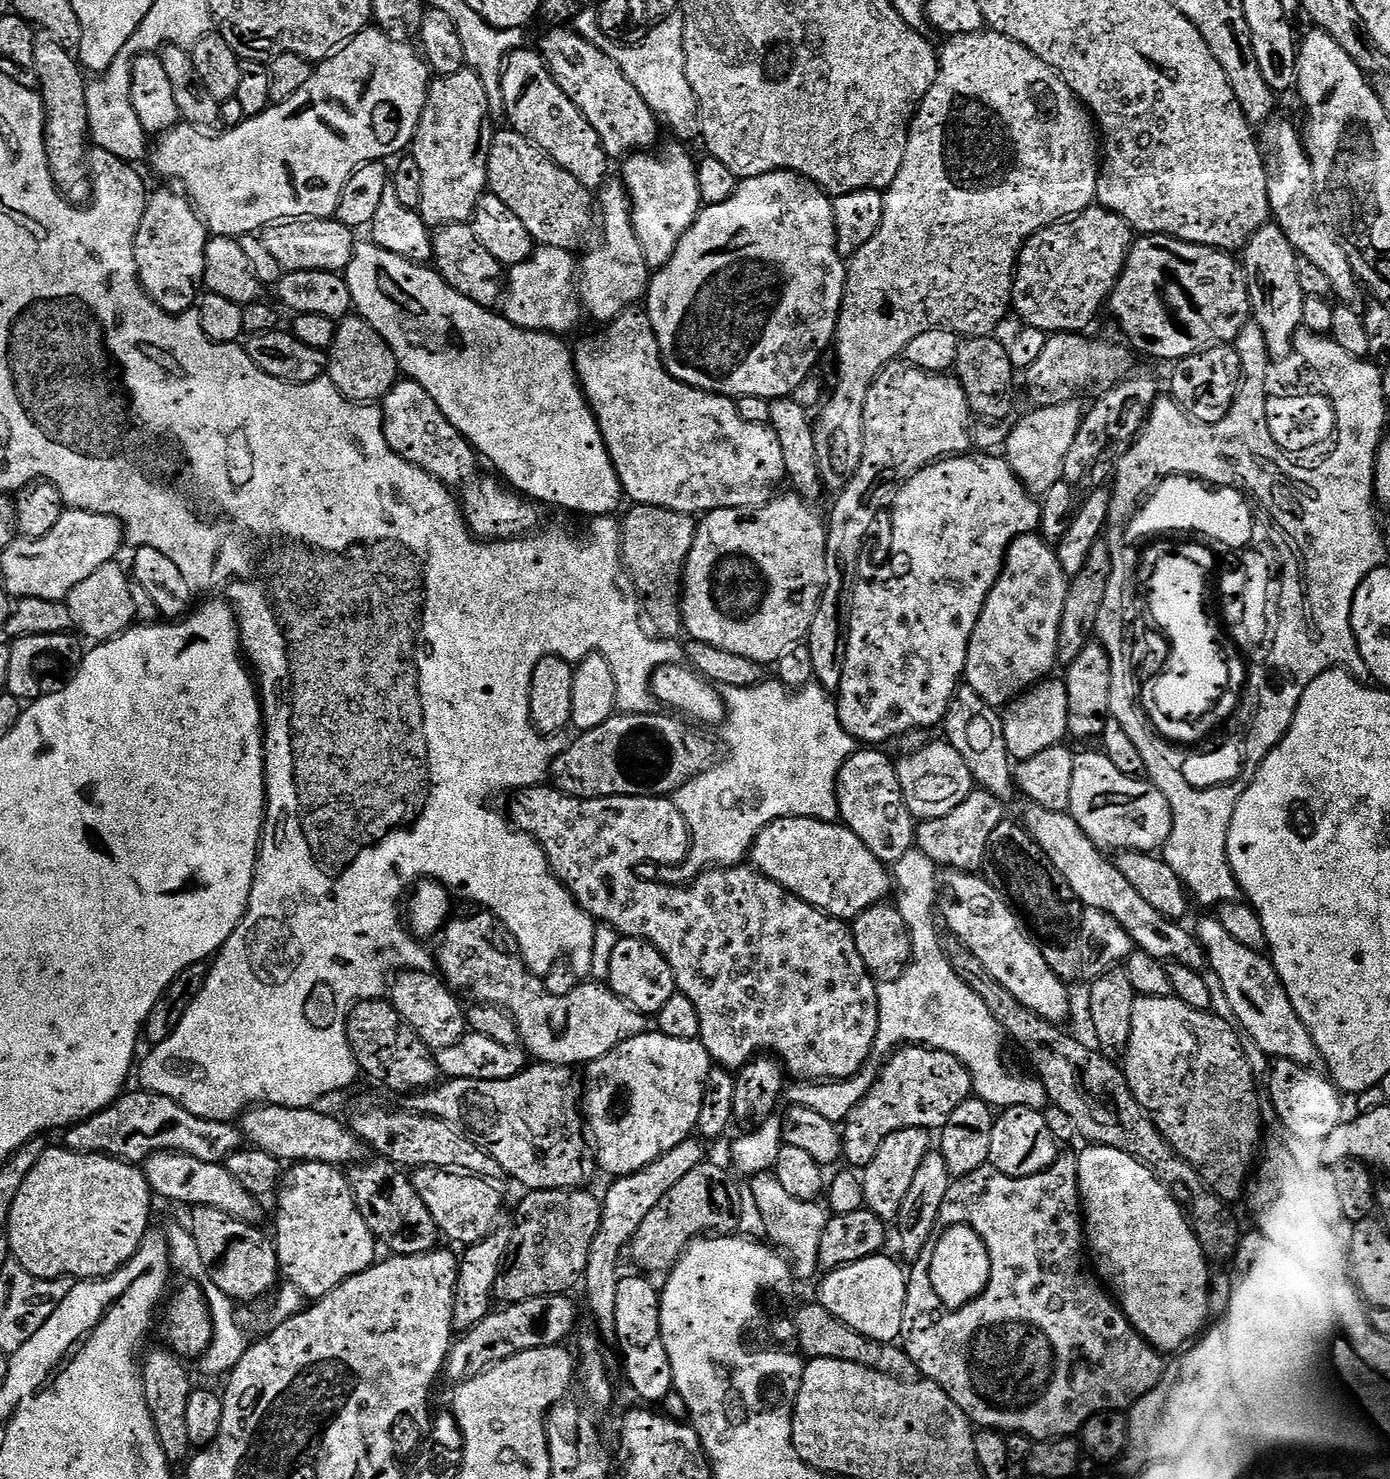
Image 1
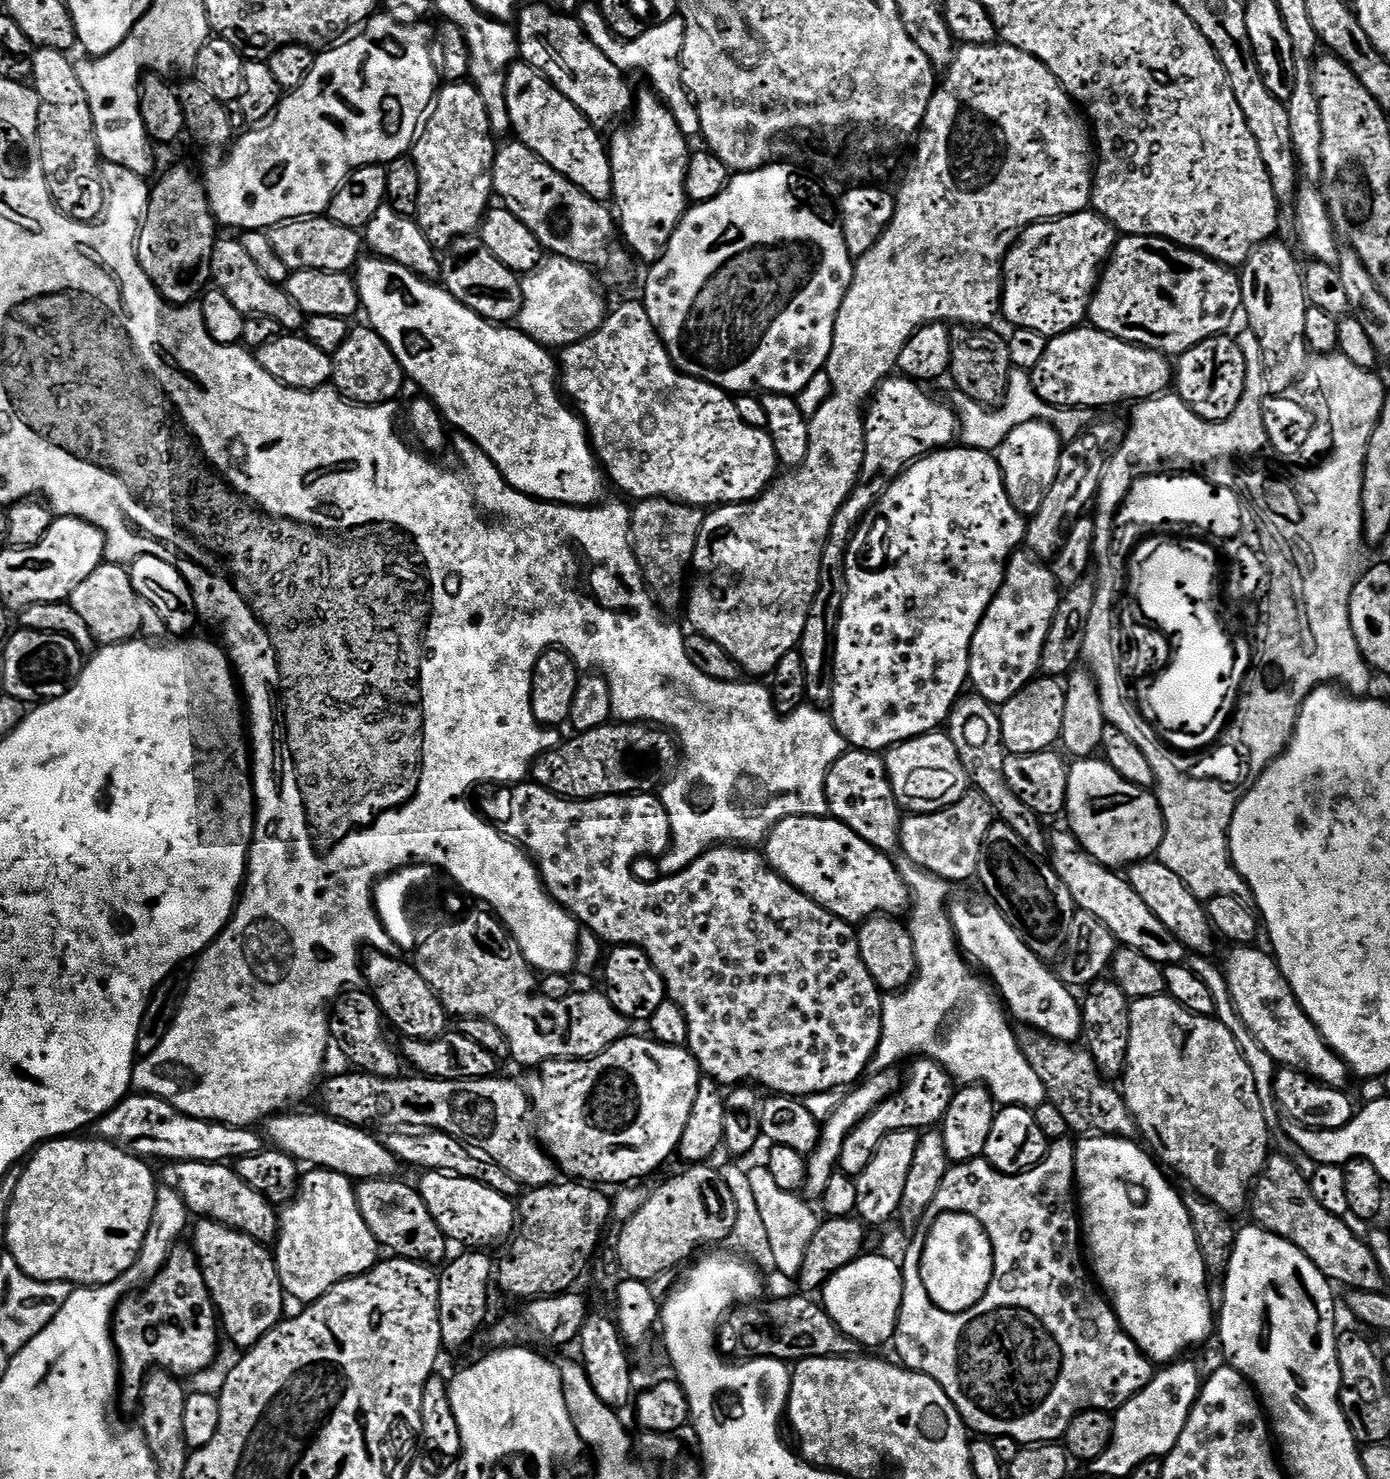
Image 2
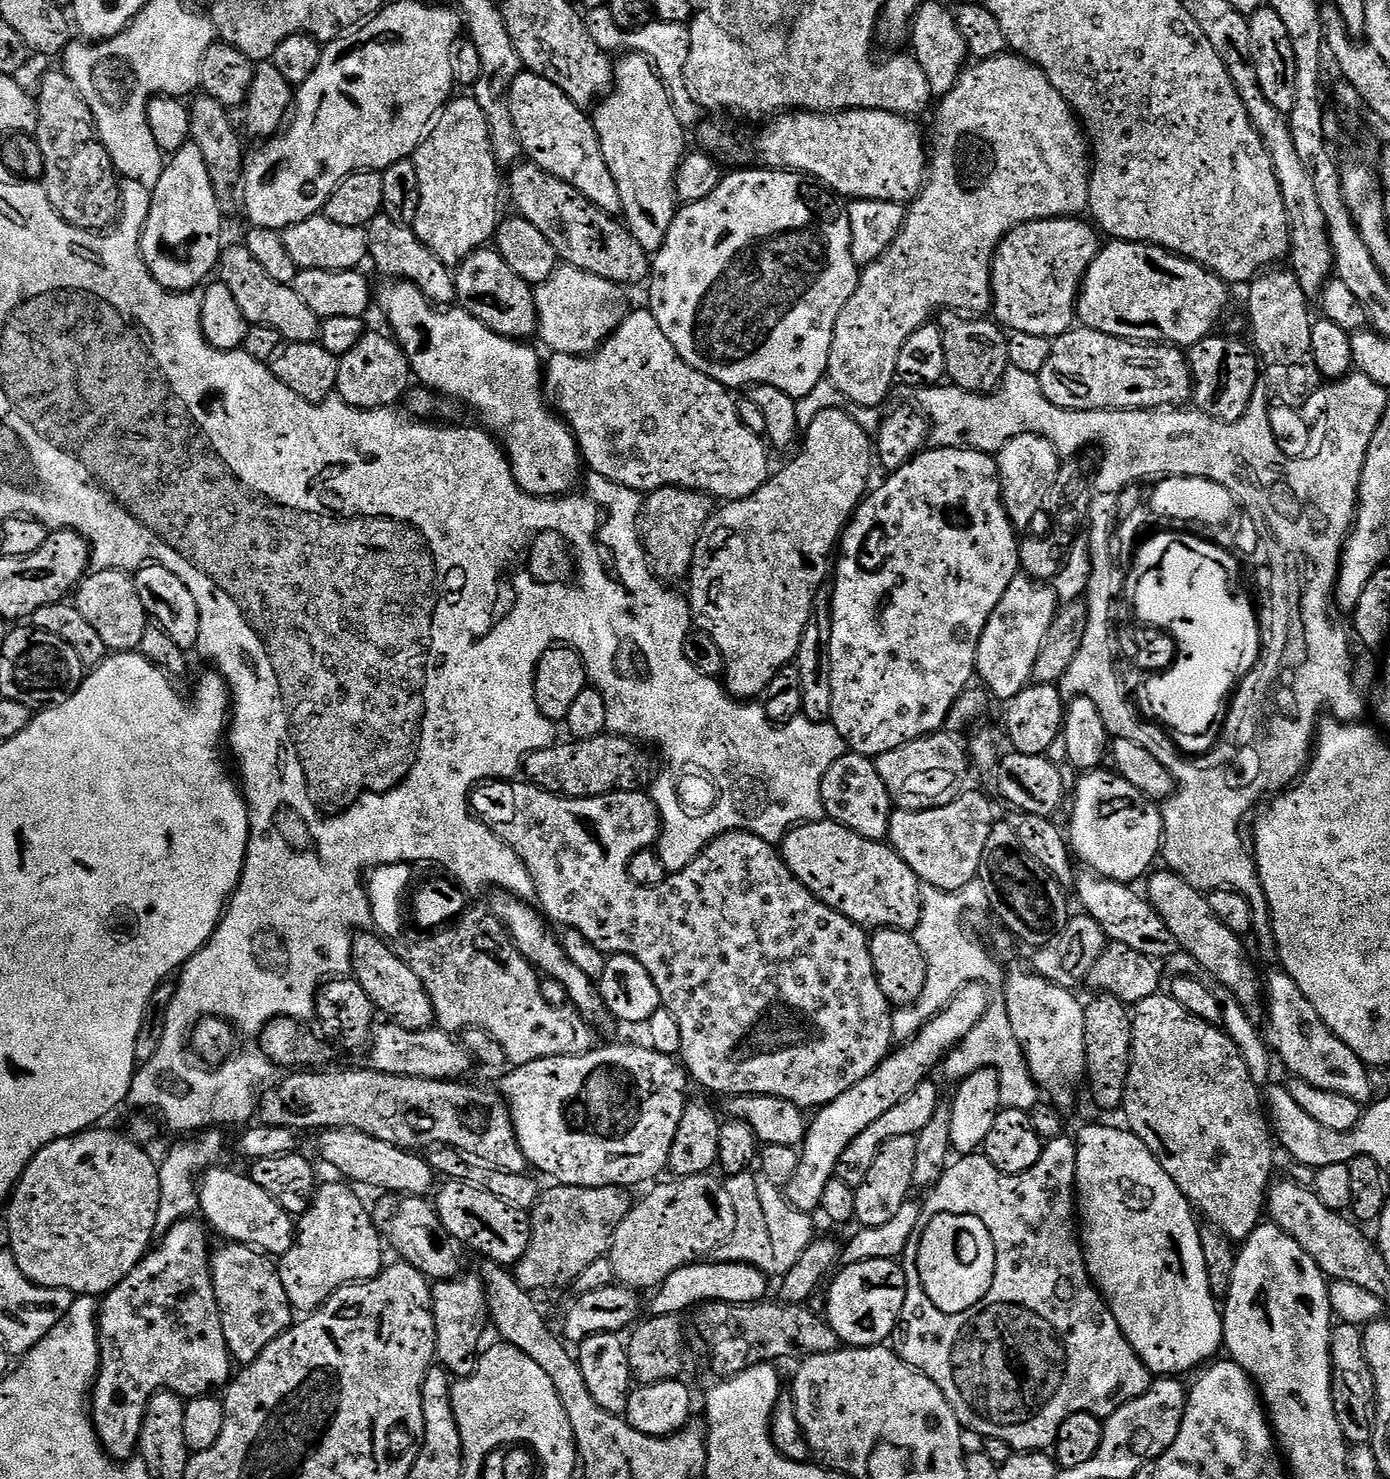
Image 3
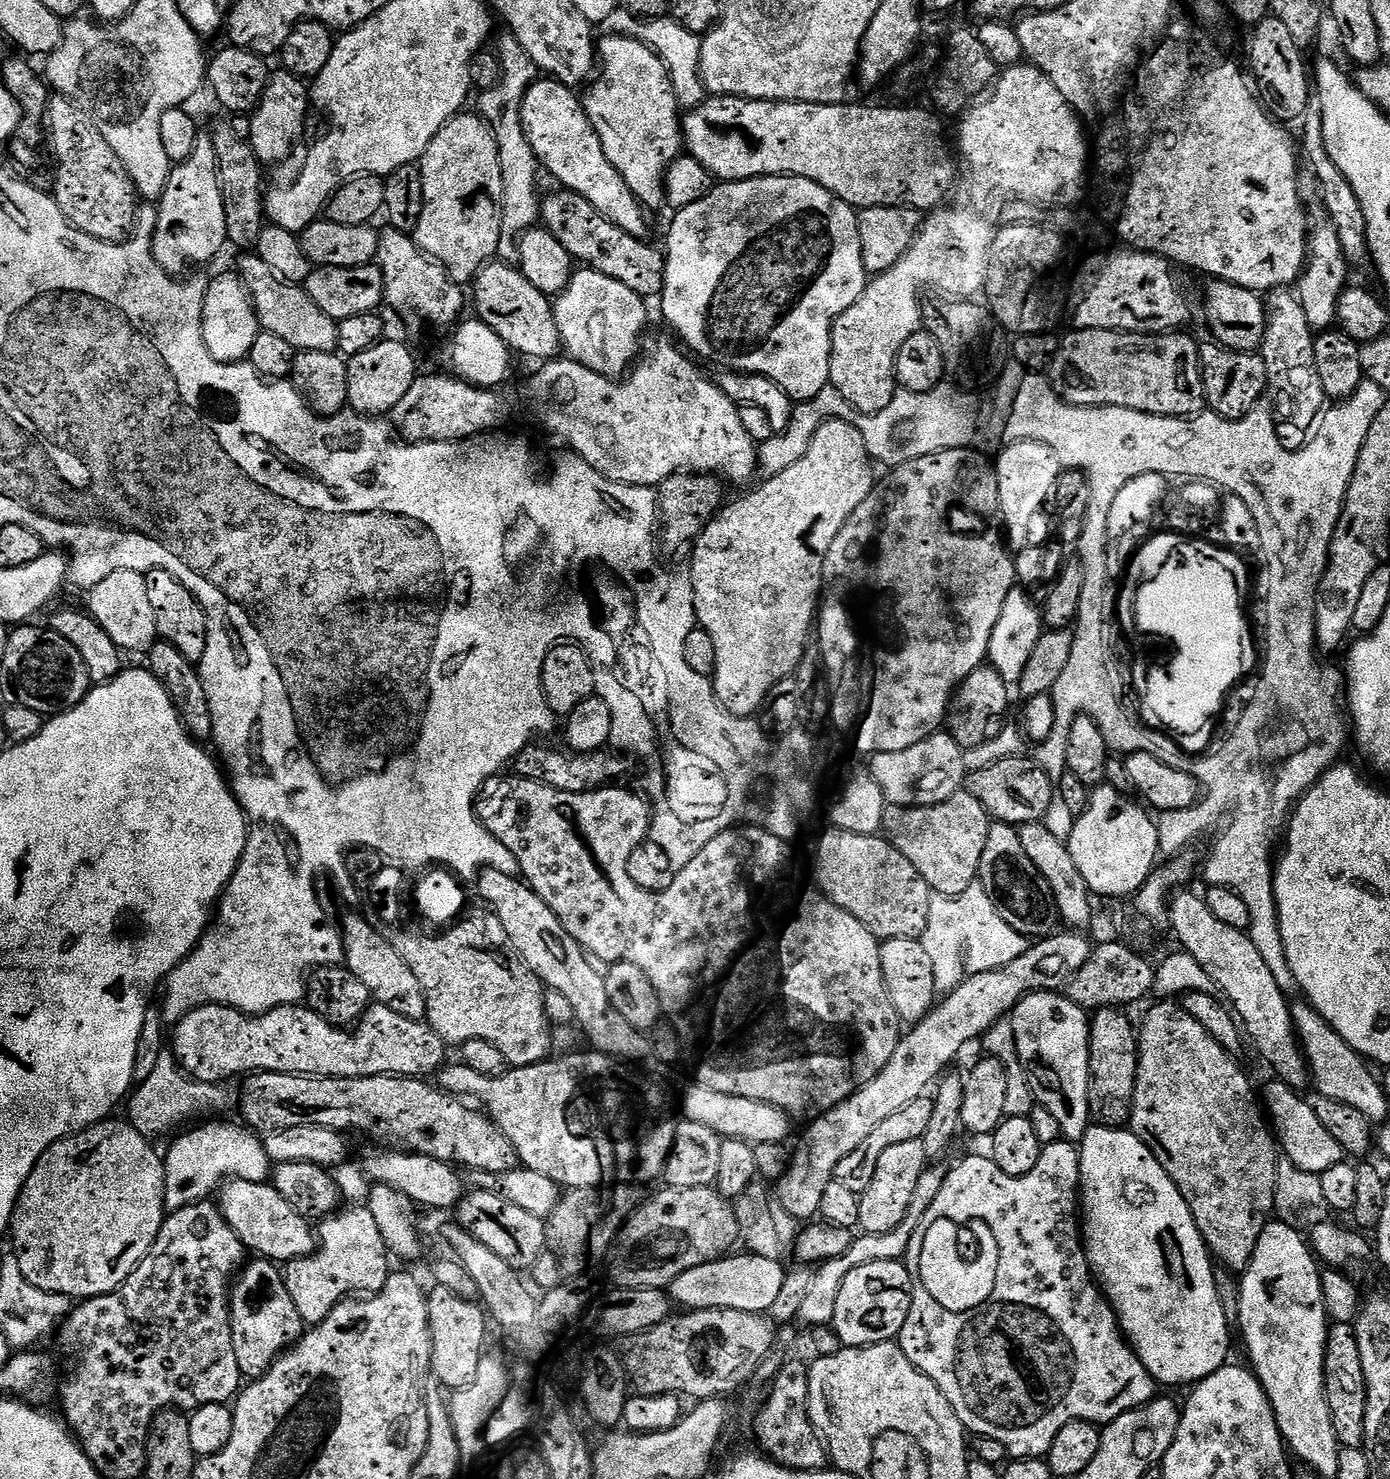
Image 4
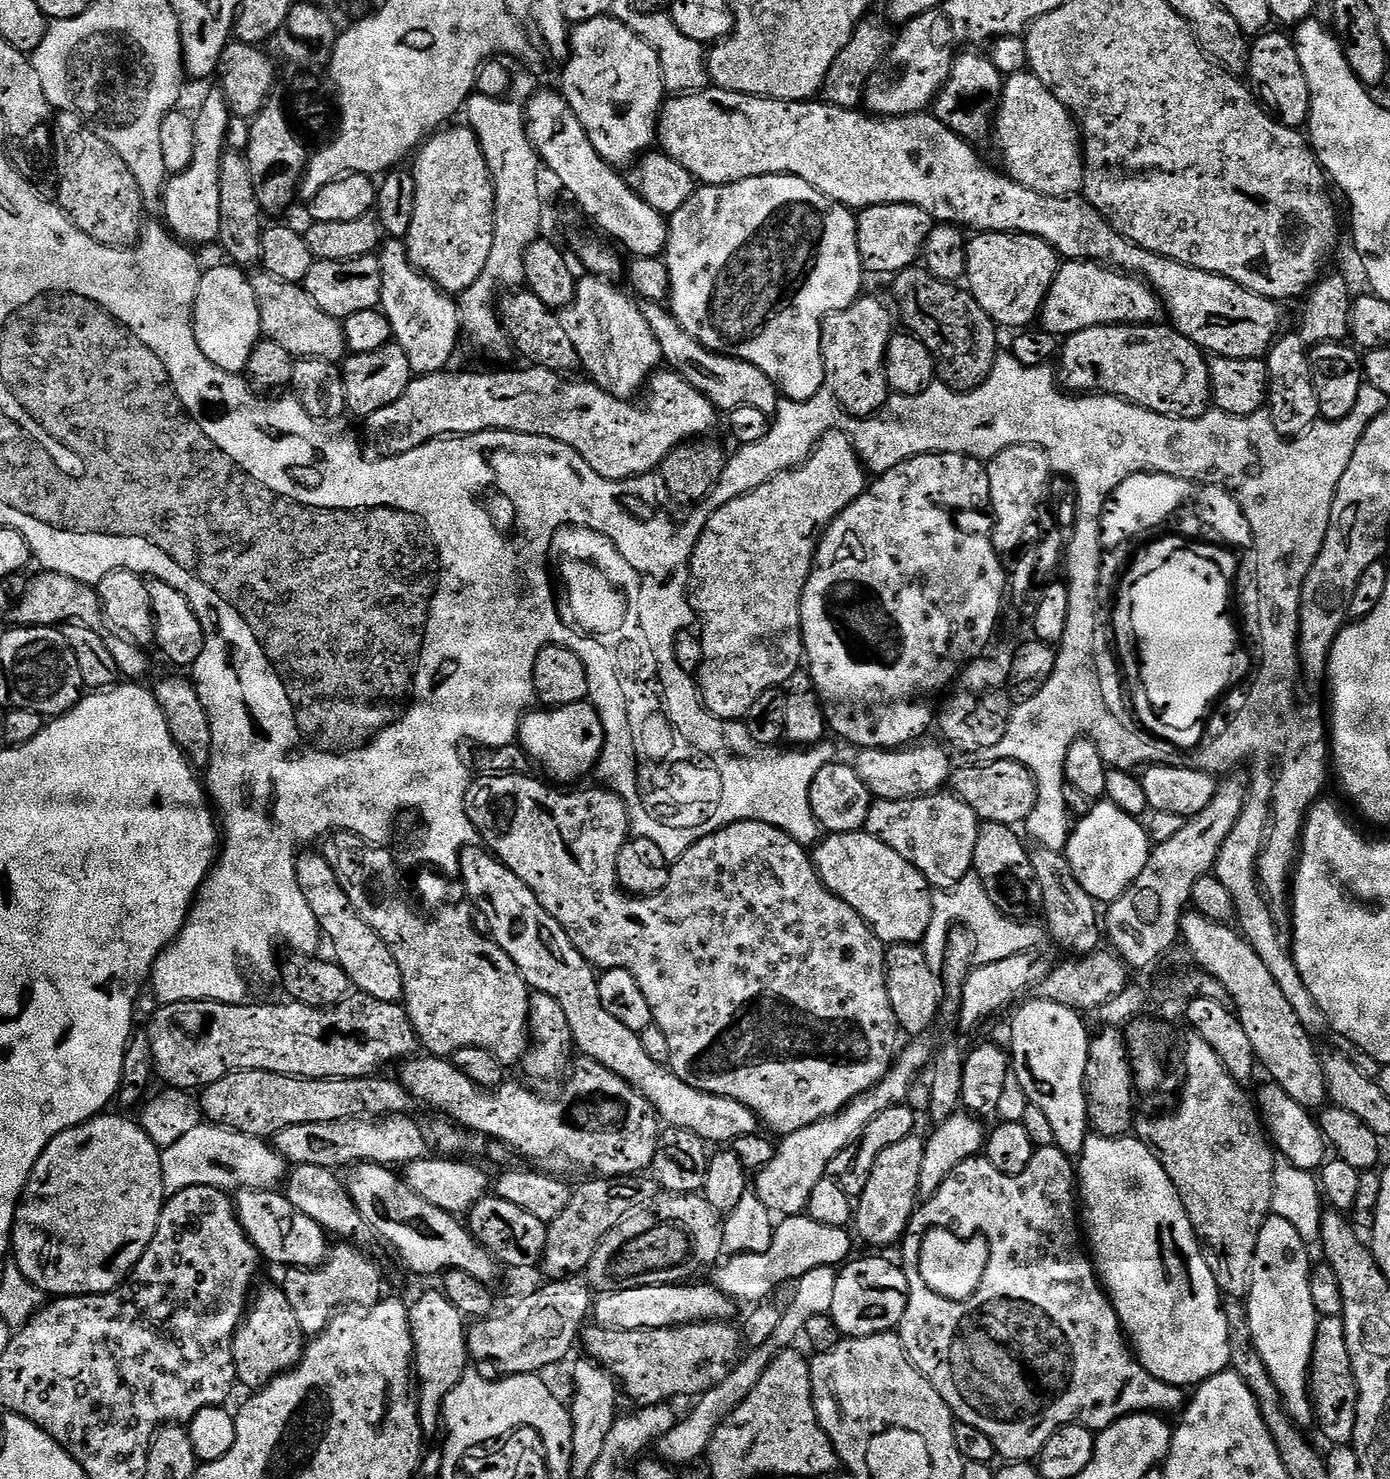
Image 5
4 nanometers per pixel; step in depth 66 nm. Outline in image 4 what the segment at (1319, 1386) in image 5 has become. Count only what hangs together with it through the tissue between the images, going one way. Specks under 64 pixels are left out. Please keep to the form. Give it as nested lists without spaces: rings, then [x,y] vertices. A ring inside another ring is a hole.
[[[1333,1323],[1328,1330],[1328,1345],[1324,1351],[1324,1397],[1328,1400],[1334,1434],[1341,1448],[1358,1448],[1363,1445],[1367,1393],[1362,1374],[1362,1358],[1358,1354],[1356,1329],[1351,1323]]]

